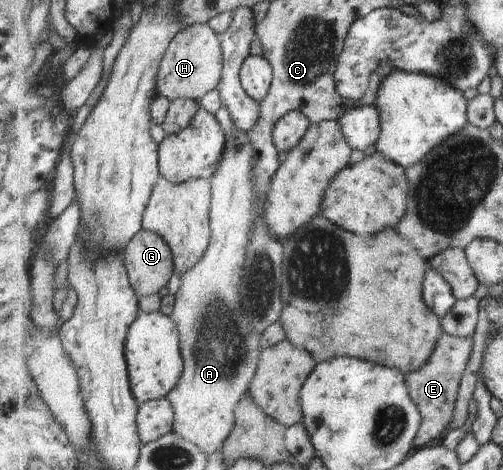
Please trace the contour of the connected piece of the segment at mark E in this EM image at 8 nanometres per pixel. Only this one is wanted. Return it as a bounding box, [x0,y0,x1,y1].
[406,332,474,450]

